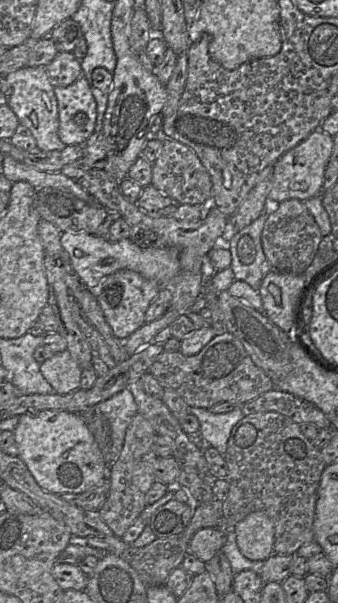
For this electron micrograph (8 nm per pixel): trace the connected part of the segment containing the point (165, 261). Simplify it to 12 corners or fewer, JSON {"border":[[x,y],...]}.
{"border":[[62,232],[89,289],[118,270],[164,286],[180,271],[177,247],[139,247]]}

